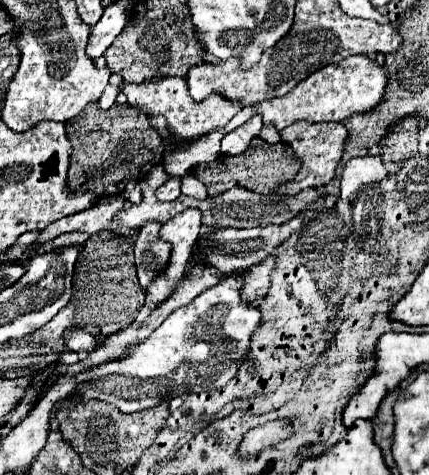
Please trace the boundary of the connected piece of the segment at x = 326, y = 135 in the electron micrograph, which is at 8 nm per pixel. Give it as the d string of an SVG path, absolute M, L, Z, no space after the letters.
M295 121L293 125L285 127L281 133L281 141L289 143L291 147L297 147L297 155L303 161L299 173L291 183L285 183L275 189L279 195L297 195L303 189L327 185L335 177L335 167L343 155L343 143L347 139L347 129L341 123L307 123L307 121Z

